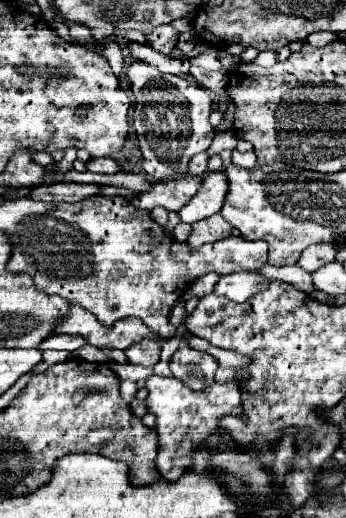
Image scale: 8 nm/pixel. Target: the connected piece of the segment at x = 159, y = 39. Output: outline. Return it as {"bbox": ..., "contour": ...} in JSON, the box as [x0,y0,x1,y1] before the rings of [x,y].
{"bbox":[147,25,179,55],"contour":[[[161,25],[161,27],[153,29],[153,33],[147,37],[149,37],[151,49],[165,53],[165,55],[171,55],[171,51],[179,39],[179,31],[175,31],[171,25]]]}

